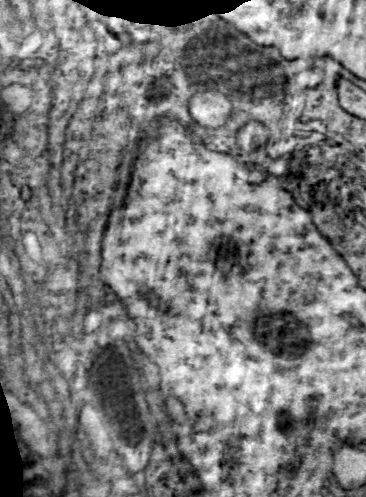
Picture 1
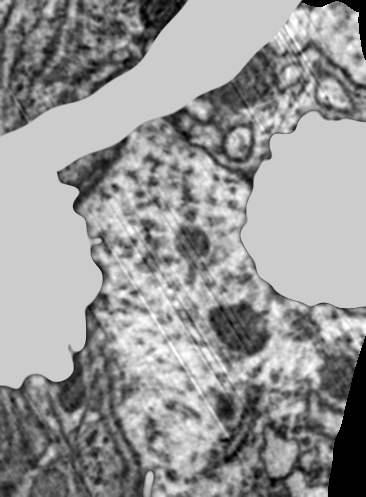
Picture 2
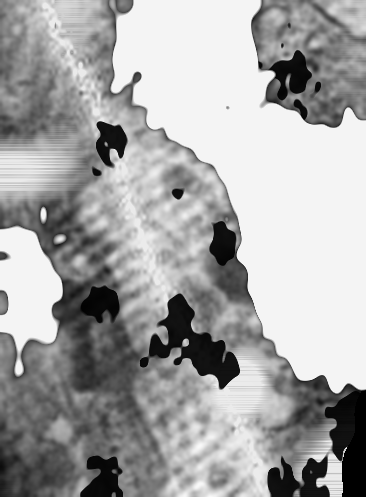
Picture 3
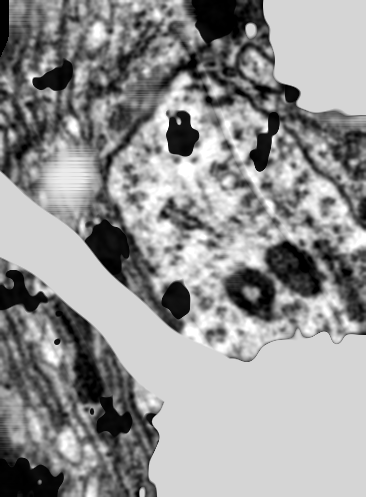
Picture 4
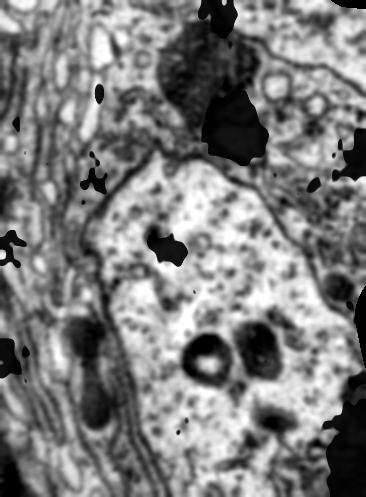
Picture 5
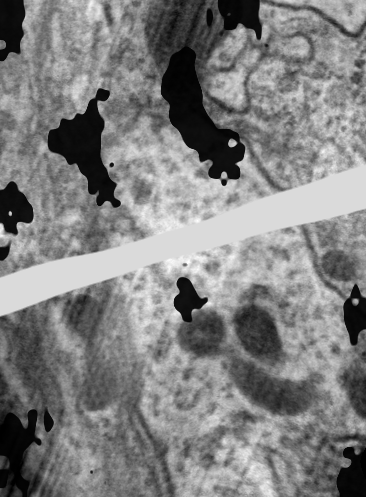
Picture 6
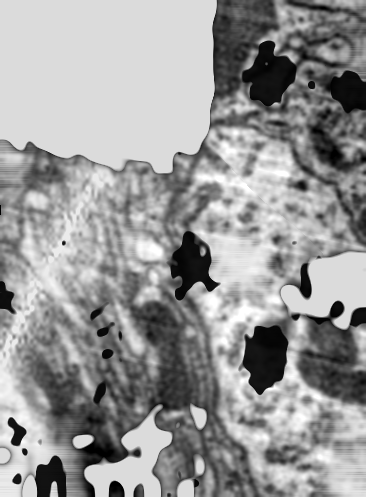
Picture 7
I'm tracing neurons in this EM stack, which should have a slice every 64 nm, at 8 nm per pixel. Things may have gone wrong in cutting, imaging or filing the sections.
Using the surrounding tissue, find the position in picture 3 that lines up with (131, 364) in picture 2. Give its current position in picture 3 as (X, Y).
(140, 341)

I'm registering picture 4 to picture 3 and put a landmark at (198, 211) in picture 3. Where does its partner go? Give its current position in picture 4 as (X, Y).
(237, 206)

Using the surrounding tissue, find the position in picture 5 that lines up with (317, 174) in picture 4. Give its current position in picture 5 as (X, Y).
(288, 243)

